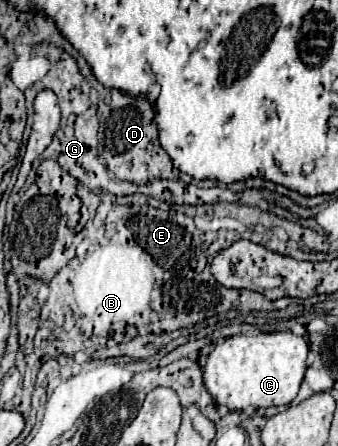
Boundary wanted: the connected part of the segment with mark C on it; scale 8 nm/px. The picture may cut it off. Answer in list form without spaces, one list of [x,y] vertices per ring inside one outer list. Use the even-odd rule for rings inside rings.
[[[269,332],[269,334],[257,334],[257,336],[231,336],[225,340],[219,340],[213,348],[213,352],[207,356],[207,364],[203,368],[203,384],[207,392],[213,396],[217,404],[227,406],[229,410],[245,410],[249,406],[253,408],[269,408],[269,406],[287,406],[299,392],[303,374],[307,370],[307,340],[303,336],[295,336],[293,332]]]

